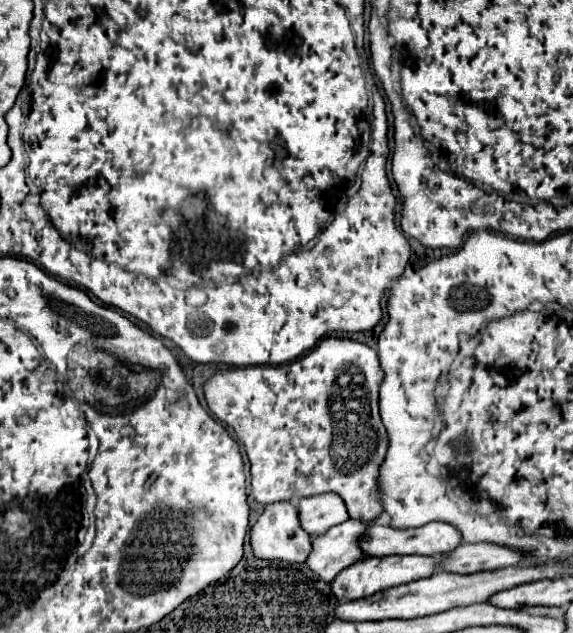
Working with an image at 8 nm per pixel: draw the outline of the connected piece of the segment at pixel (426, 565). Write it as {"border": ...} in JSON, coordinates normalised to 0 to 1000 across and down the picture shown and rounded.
{"border":[[[677,878],[677,882],[635,882],[607,897],[600,897],[576,923],[579,938],[593,948],[628,948],[639,945],[646,938],[656,938],[663,932],[674,932],[677,926],[698,926],[698,923],[712,923],[733,913],[747,913],[764,900],[764,888],[768,882],[747,882],[747,878]]]}

